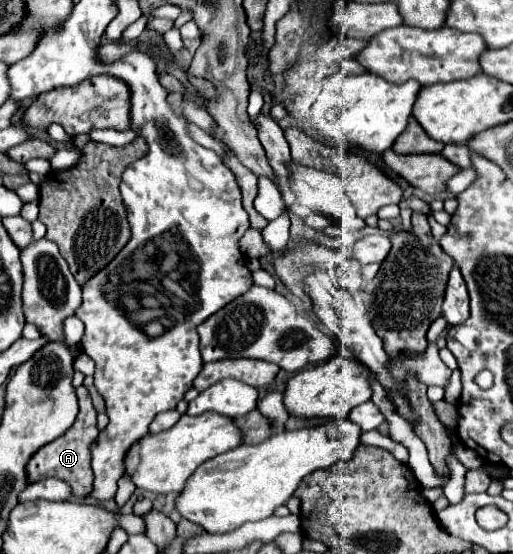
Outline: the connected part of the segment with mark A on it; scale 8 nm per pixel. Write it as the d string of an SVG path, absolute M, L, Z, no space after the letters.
M83 385L77 389L77 397L79 397L79 415L77 415L75 423L71 425L71 429L67 429L67 433L63 433L61 437L57 437L49 445L45 445L37 453L33 453L33 457L29 459L29 465L27 465L27 477L29 477L29 483L37 483L37 481L43 481L49 477L57 477L71 487L73 497L87 497L93 491L91 443L97 439L99 431L95 427L97 413L91 405L89 391Z

